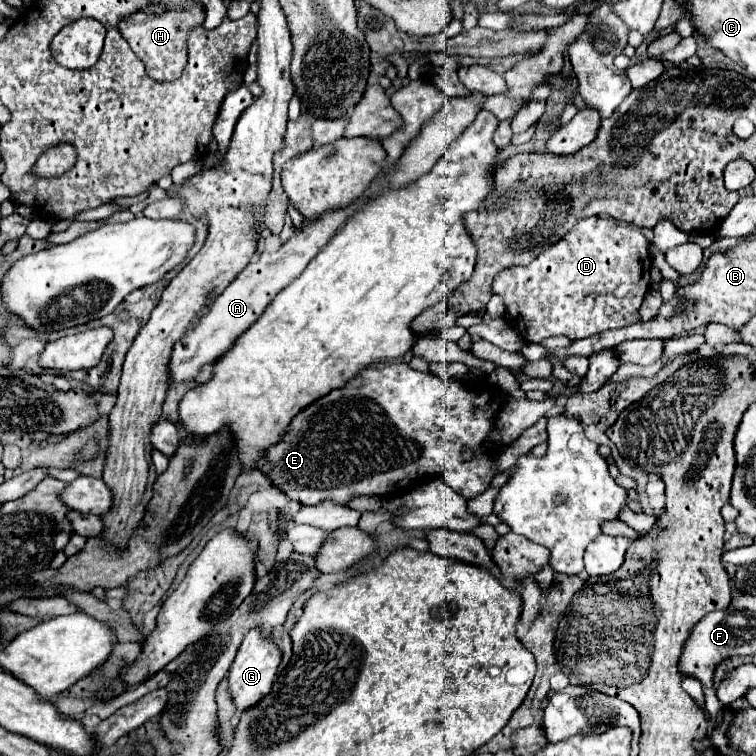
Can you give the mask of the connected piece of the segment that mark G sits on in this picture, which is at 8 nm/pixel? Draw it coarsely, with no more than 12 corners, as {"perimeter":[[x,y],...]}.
{"perimeter":[[260,628],[246,638],[228,672],[238,712],[270,694],[280,658]]}

